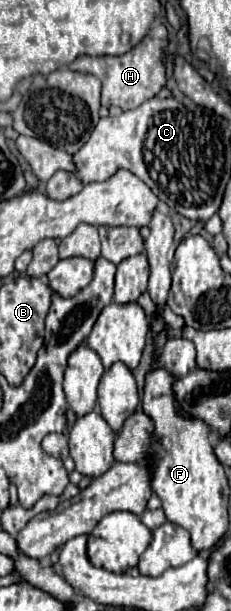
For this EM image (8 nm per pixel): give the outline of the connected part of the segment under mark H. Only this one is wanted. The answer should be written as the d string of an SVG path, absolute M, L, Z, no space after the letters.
M154 24L148 34L126 54L122 56L78 56L70 70L90 72L102 80L102 106L120 106L122 110L138 108L142 102L154 98L166 86L166 72L162 64L162 50L166 46L166 28L162 24Z

